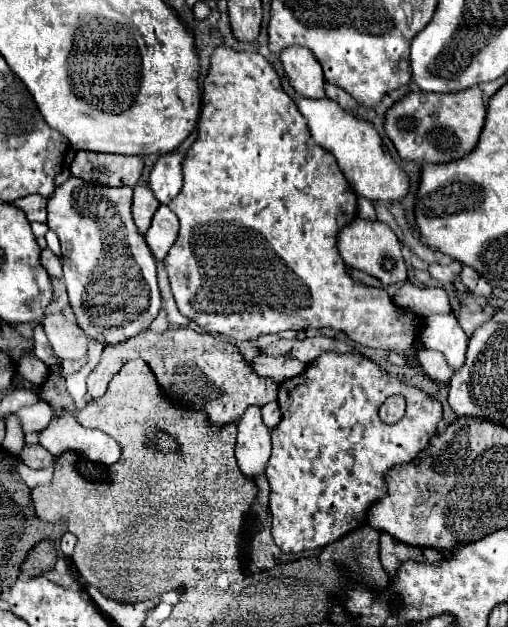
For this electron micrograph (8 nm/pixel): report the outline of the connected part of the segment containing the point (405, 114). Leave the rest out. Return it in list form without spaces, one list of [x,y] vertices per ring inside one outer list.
[[[468,88],[456,94],[432,94],[414,90],[400,98],[388,112],[384,120],[386,136],[394,142],[398,156],[402,160],[414,162],[450,162],[466,156],[476,146],[486,108],[482,102],[480,88]]]

